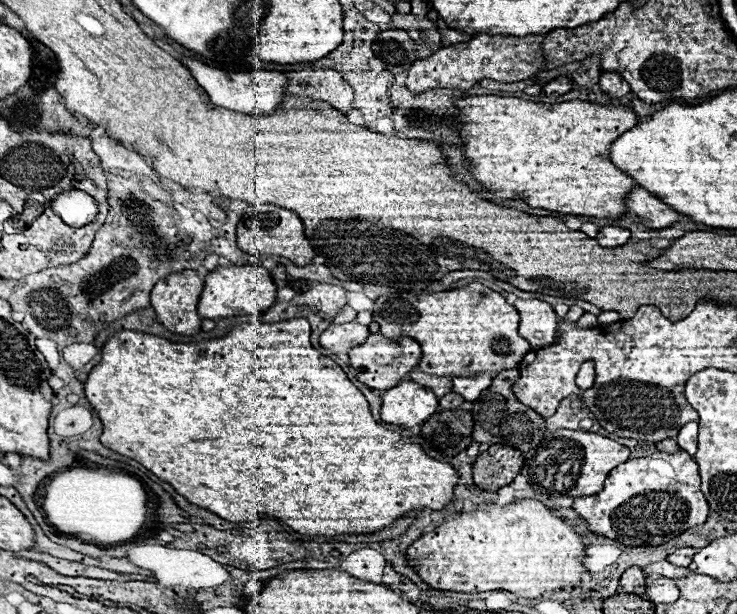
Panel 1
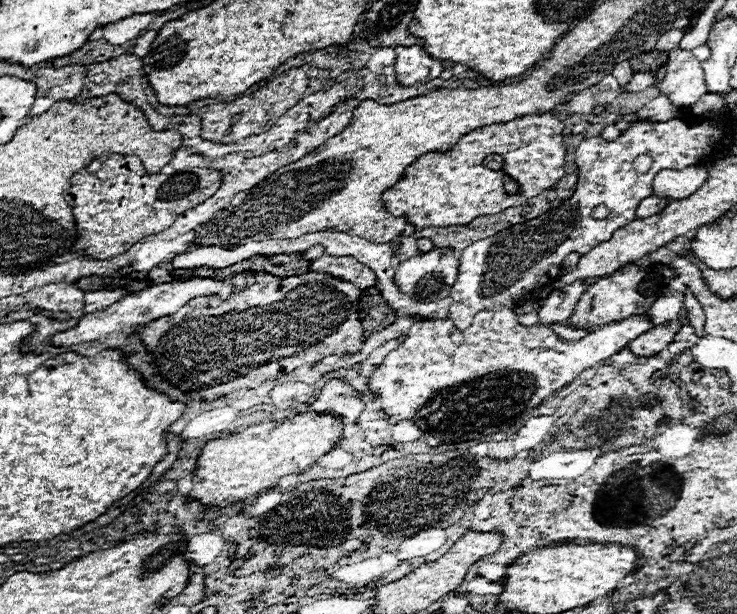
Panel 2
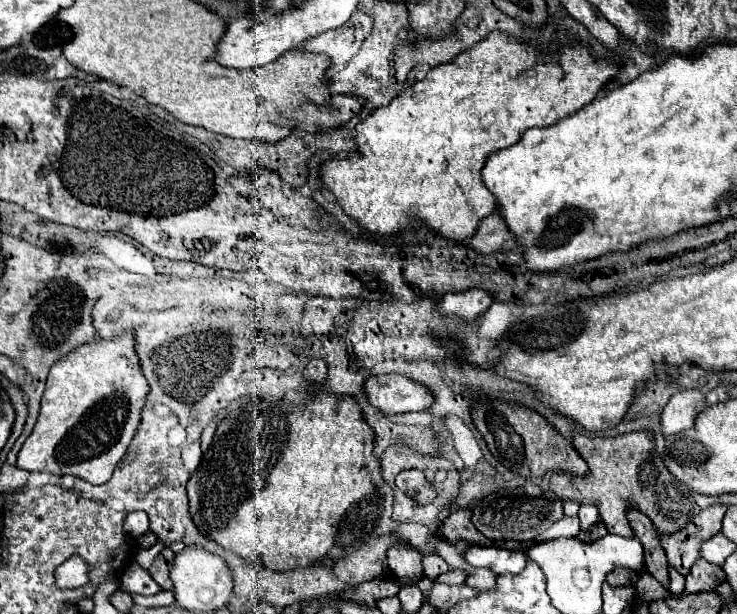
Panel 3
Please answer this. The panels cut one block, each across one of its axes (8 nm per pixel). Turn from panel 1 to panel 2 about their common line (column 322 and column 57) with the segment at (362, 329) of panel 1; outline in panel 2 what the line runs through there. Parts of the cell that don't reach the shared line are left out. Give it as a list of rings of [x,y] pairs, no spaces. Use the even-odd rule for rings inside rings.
[[[244,272],[240,276],[234,276],[234,280],[186,280],[186,282],[166,282],[166,284],[156,284],[156,286],[148,286],[144,290],[140,290],[138,294],[128,294],[124,298],[120,298],[118,302],[110,304],[106,310],[98,310],[92,314],[86,314],[74,328],[66,330],[66,332],[58,332],[52,336],[52,346],[60,348],[60,346],[74,346],[74,344],[84,344],[84,342],[92,342],[92,340],[100,340],[112,332],[130,332],[134,326],[138,324],[146,324],[148,320],[156,320],[158,316],[168,316],[176,310],[180,310],[188,300],[196,298],[196,296],[220,296],[226,298],[230,292],[244,288],[248,284],[252,284],[252,272]]]

